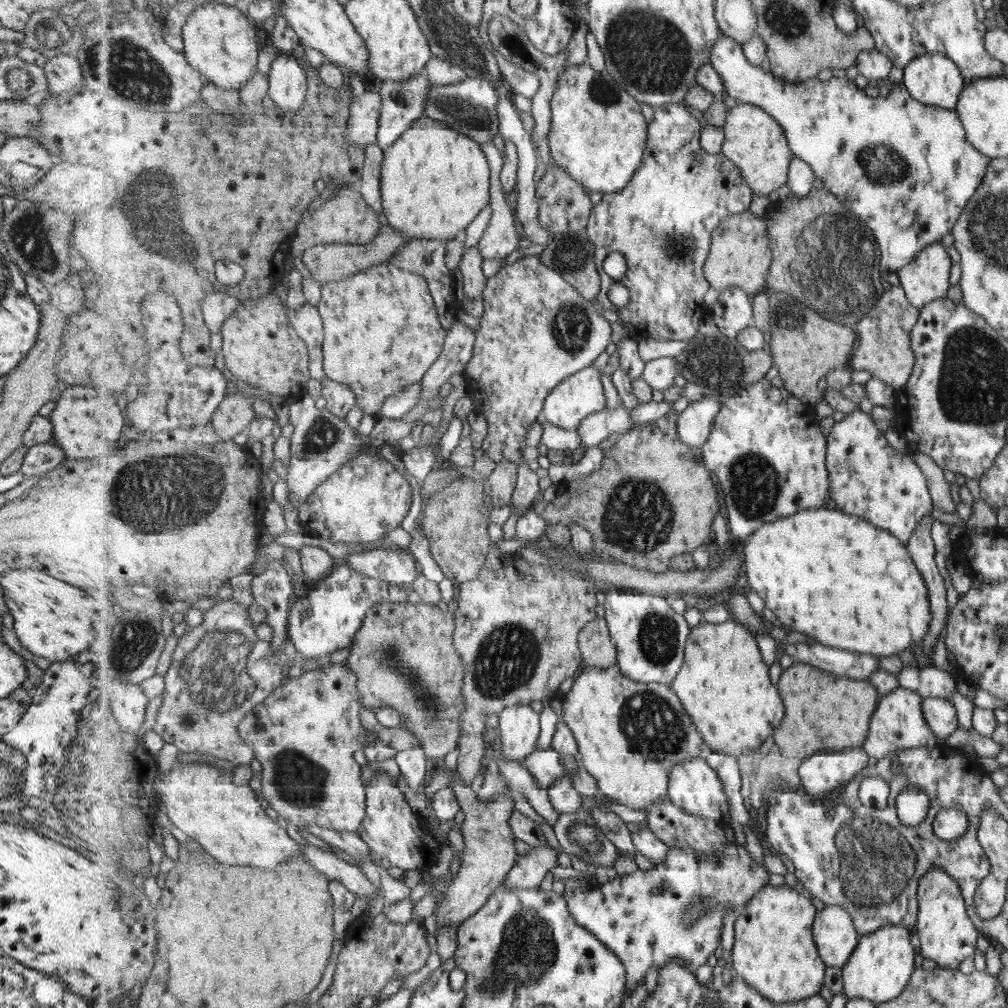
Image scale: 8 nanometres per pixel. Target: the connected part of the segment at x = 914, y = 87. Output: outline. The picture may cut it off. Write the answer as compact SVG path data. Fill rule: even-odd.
M939 53L912 60L903 70L903 83L915 100L947 110L954 108L963 91L958 65Z

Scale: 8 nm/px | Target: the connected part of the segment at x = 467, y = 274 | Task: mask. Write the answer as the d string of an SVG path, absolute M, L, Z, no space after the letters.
M476 244L466 251L459 266L464 274L464 292L469 301L482 300L483 291L487 287L488 278L482 267L483 261L483 255Z

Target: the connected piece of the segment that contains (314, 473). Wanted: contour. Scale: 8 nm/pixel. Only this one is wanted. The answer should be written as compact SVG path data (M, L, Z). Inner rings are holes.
M305 394L289 402L289 422L294 427L294 432L292 437L290 438L290 462L287 467L287 474L285 482L288 486L288 490L290 493L288 494L288 498L292 504L297 506L301 506L301 504L305 504L310 497L312 492L317 490L317 487L325 482L331 476L337 468L339 468L342 464L345 464L348 460L351 460L355 455L362 453L363 450L368 453L375 453L378 455L373 448L369 446L365 446L363 442L360 442L355 438L355 430L353 426L349 426L345 421L345 418L340 418L335 416L335 414L331 414L329 410L323 408L319 409L315 406L315 398L311 398L310 395Z

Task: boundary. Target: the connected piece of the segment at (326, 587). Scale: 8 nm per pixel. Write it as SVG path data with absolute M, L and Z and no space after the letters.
M341 562L335 570L316 582L304 597L294 598L288 622L288 634L298 656L304 660L329 656L335 650L347 648L363 626L367 613L381 600L379 580L365 577L349 564Z

